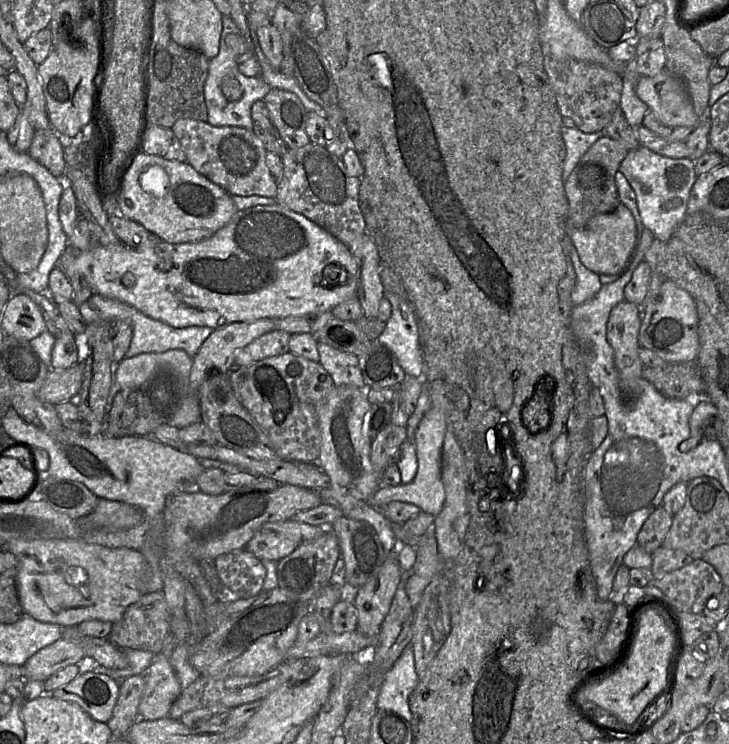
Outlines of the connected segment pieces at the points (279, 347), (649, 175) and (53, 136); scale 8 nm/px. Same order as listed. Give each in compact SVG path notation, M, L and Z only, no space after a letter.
M281 330L263 334L236 352L234 368L246 367L257 361L289 352L289 339L290 334Z
M640 145L628 151L618 171L623 173L636 194L638 210L644 226L652 232L655 239L667 242L687 215L688 201L697 178L694 161L689 158L665 157Z
M52 127L35 132L28 153L53 176L58 179L64 178L66 162L62 138Z

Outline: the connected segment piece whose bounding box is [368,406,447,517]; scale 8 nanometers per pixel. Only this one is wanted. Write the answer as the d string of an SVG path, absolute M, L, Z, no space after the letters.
M431 407L421 419L415 431L415 449L418 461L417 473L410 483L397 486L381 486L368 503L382 509L392 501L411 503L418 506L434 517L439 515L445 502L445 489L442 481L442 449L447 430L444 414L435 407Z

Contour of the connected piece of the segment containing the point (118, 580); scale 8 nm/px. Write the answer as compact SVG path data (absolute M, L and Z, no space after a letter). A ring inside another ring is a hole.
M36 539L10 540L5 549L14 554L18 561L18 570L16 576L16 587L18 598L25 614L45 623L53 623L62 628L69 626L77 626L83 621L87 620L102 620L111 623L119 621L124 615L126 609L140 599L142 593L139 590L139 581L145 573L146 560L139 550L129 548L108 548L98 544L90 544L78 539Z

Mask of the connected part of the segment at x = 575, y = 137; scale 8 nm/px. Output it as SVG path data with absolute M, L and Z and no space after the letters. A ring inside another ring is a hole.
M562 126L561 135L565 145L565 158L562 178L564 182L580 161L582 156L601 136L601 132L585 133L578 128Z

